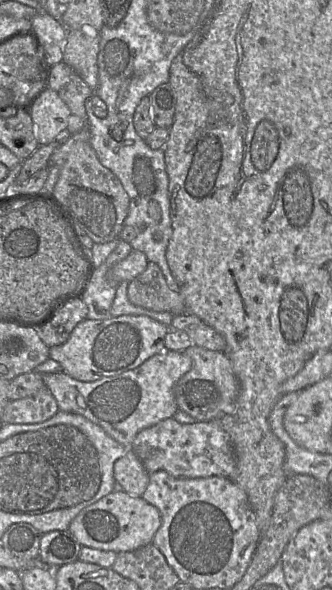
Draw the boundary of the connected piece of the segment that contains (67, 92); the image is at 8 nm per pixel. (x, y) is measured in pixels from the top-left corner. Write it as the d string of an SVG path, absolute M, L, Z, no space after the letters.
M61 61L50 67L48 87L58 93L71 114L87 121L85 101L95 93L69 65Z

